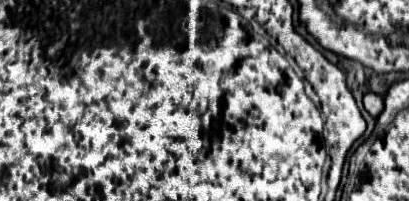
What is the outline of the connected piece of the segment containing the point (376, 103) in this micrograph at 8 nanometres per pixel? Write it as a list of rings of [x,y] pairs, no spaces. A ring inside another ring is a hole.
[[[368,91],[368,93],[364,95],[364,109],[366,109],[372,117],[378,117],[378,115],[382,113],[382,109],[384,109],[382,97],[376,95],[376,93],[372,93],[372,91]]]

